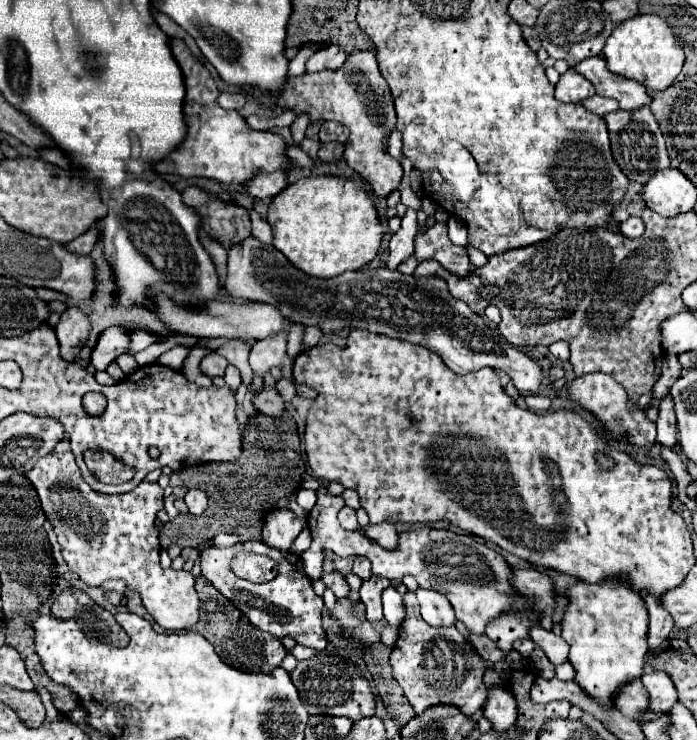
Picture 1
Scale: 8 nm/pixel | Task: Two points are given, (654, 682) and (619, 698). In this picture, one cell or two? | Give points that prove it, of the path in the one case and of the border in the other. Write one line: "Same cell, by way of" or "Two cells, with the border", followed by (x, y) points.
Two cells, with the border (641, 678), (642, 683), (644, 684), (646, 691), (648, 692), (649, 697), (647, 714), (645, 714), (645, 716), (642, 717), (642, 719)

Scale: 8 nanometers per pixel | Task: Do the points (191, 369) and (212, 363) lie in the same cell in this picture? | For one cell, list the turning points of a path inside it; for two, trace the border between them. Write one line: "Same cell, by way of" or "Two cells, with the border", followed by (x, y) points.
Two cells, with the border (210, 351), (207, 352), (207, 355), (202, 359), (201, 372), (204, 372), (206, 375), (208, 375), (208, 377), (211, 377), (213, 379)

